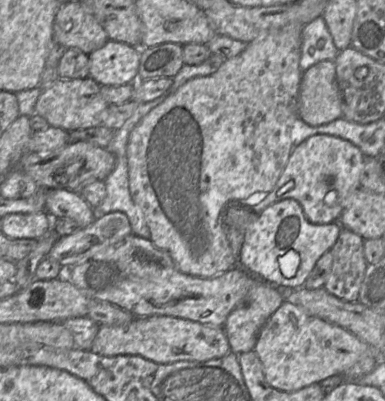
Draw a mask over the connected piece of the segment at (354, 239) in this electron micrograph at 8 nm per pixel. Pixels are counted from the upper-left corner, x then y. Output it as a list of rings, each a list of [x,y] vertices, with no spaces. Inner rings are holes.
[[[342,227],[331,248],[333,263],[324,289],[347,302],[358,301],[368,262],[364,256],[364,239]]]

